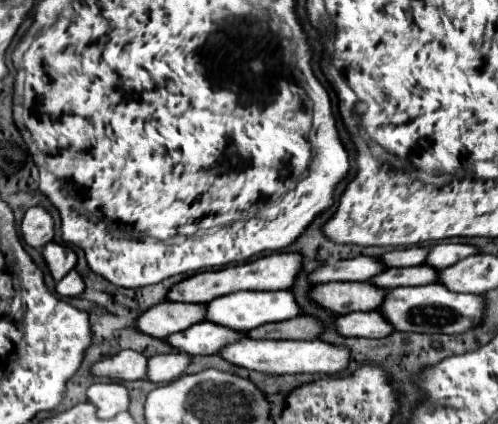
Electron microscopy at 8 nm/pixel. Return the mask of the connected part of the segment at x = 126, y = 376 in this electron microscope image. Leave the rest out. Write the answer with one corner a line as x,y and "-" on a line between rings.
122,350
90,368
90,374
96,378
110,378
116,382
132,382
146,376
148,360
134,350

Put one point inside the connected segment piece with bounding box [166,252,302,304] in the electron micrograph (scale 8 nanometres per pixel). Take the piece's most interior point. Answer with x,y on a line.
278,271

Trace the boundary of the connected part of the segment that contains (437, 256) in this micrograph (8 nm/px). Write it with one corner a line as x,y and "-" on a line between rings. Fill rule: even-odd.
436,244
430,248
430,254
426,256
424,264
434,270
442,270
442,266
452,266
454,262
478,252
480,250
470,244

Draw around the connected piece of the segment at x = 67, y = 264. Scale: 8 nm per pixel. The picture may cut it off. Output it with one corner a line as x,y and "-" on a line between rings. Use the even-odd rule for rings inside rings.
50,242
42,248
42,258
50,270
50,276
56,282
62,276
66,276
76,264
76,254
72,252
72,248
66,244
56,244
56,242

